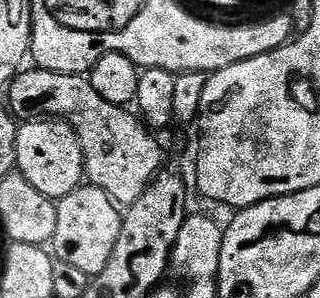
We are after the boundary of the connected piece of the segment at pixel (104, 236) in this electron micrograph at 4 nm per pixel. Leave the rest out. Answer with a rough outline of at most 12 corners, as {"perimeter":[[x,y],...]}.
{"perimeter":[[101,185],[61,201],[59,237],[84,267],[107,266],[124,210]]}

